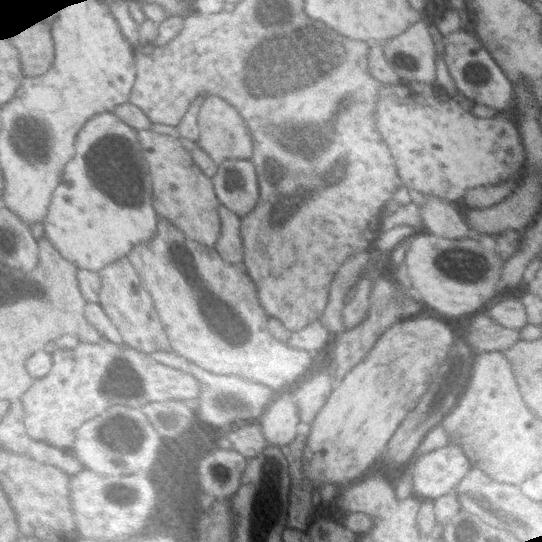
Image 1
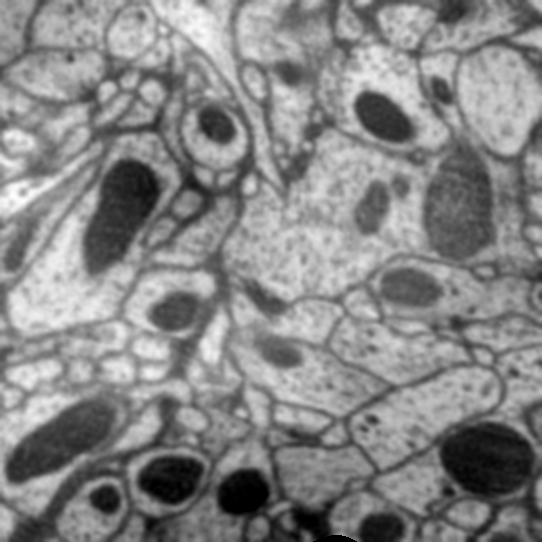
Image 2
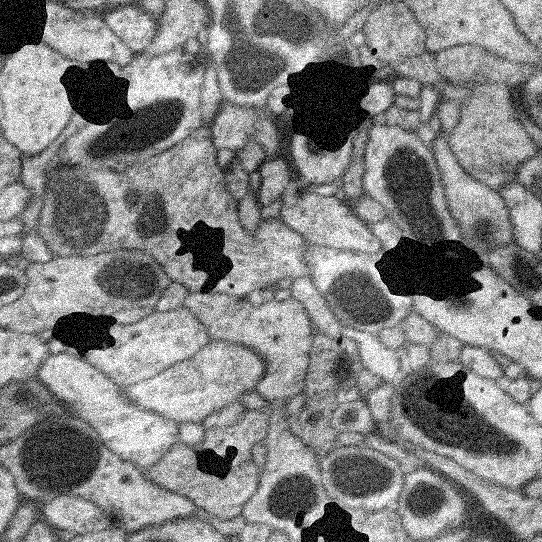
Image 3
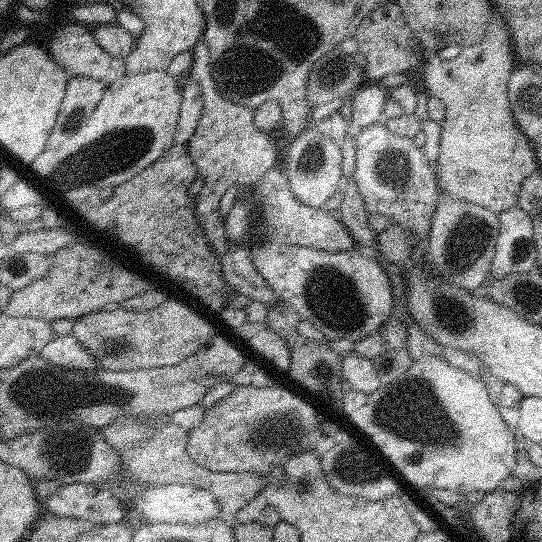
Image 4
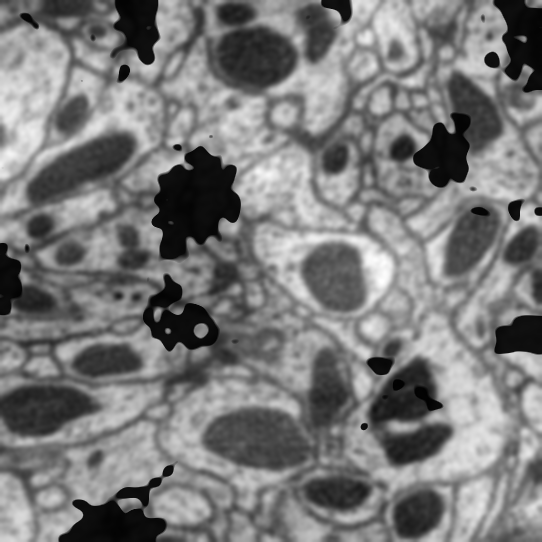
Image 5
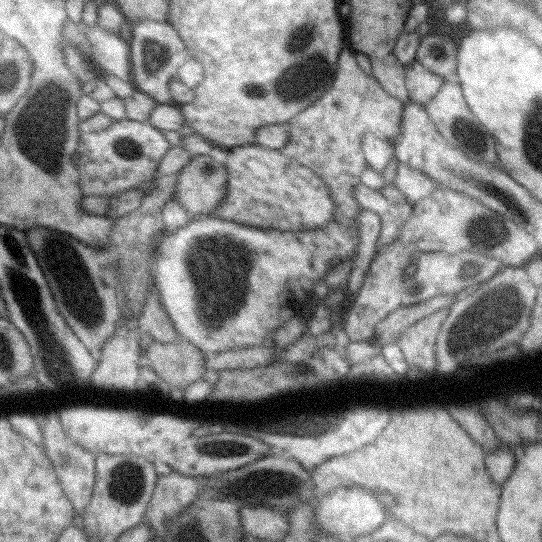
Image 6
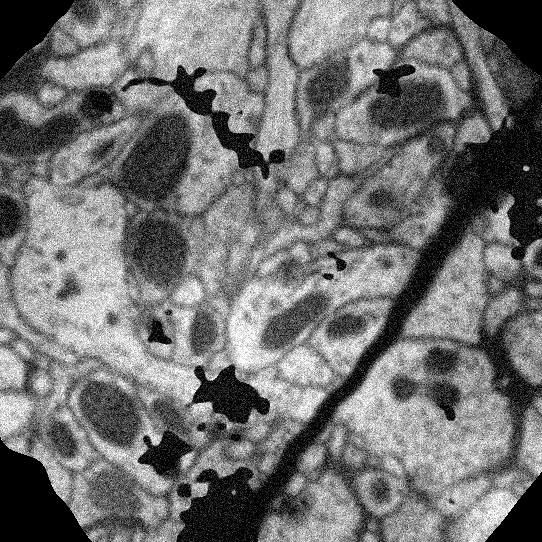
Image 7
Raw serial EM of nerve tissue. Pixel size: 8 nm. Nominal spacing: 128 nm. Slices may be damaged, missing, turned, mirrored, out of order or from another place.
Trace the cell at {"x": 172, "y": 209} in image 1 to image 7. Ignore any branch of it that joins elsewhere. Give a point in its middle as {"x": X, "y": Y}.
{"x": 343, "y": 76}

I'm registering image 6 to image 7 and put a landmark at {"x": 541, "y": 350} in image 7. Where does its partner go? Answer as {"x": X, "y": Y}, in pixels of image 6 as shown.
{"x": 381, "y": 4}

